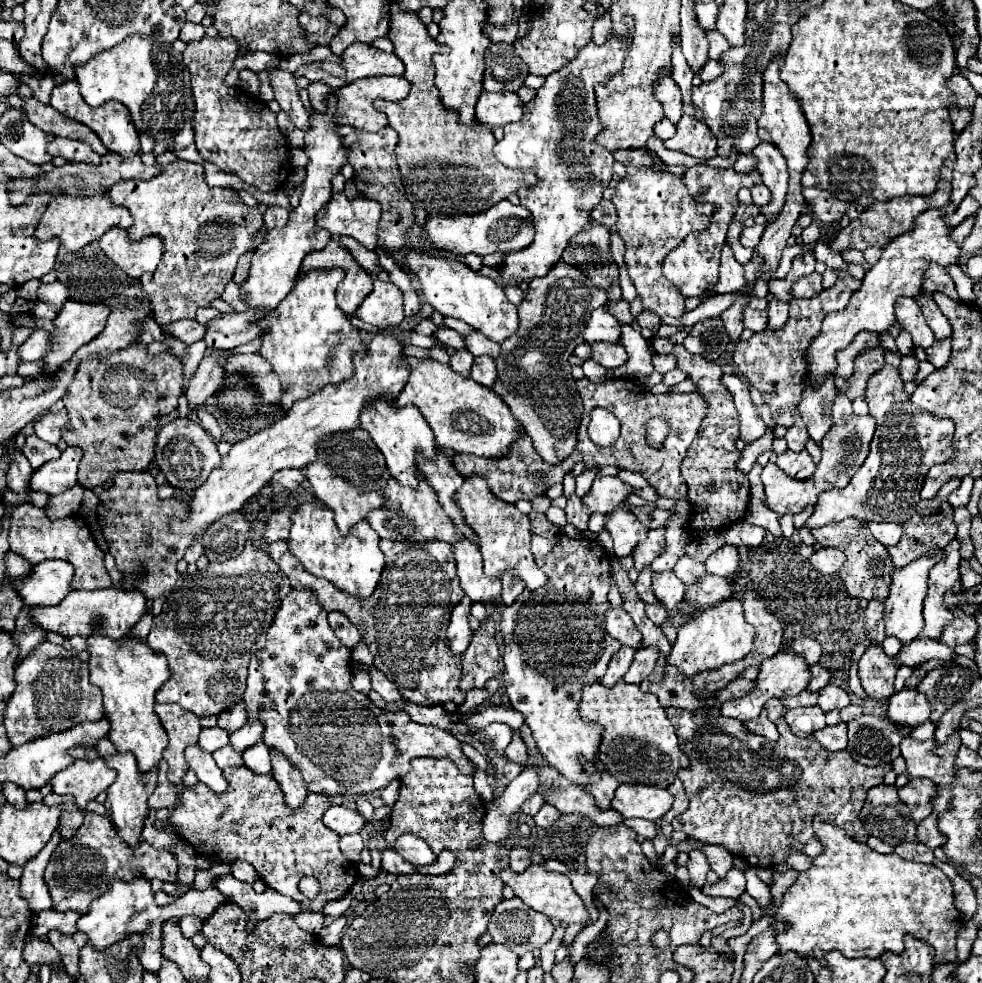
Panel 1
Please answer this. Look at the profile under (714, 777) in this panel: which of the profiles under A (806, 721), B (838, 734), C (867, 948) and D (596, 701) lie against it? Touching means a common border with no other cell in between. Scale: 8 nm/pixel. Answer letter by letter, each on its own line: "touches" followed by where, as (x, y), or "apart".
A: touches (793, 731)
B: touches (824, 747)
C: touches (831, 825)
D: touches (675, 733)

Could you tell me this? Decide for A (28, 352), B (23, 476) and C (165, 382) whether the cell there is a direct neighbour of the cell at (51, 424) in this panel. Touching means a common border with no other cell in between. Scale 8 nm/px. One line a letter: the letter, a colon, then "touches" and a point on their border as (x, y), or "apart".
A: apart
B: apart
C: touches (64, 422)

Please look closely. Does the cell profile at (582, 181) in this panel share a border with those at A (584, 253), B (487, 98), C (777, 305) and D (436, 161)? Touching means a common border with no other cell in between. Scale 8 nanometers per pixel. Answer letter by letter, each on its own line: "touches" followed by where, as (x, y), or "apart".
A: touches (570, 239)
B: touches (518, 119)
C: apart
D: touches (515, 169)

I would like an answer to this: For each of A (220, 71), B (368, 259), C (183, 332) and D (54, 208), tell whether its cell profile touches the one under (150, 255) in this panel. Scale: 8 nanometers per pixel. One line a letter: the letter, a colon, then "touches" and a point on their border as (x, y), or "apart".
A: apart
B: apart
C: apart
D: touches (111, 228)

